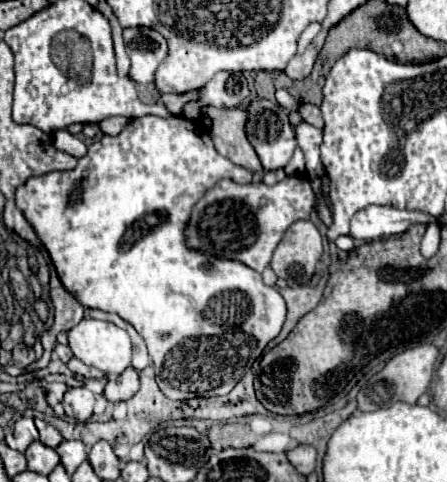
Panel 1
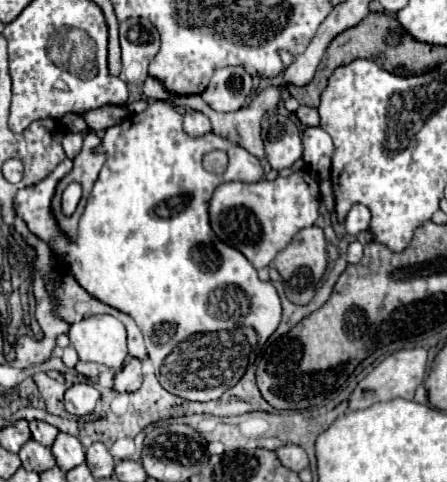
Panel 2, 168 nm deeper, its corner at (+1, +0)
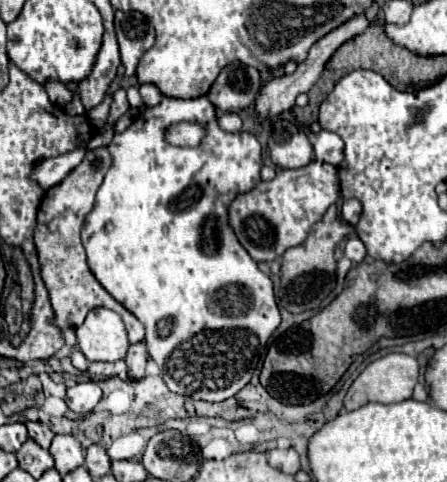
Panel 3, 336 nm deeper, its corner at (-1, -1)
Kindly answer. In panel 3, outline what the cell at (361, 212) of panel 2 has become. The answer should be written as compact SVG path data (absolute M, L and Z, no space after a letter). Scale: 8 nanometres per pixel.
M356 198L344 200L344 204L342 204L342 218L344 218L348 224L356 226L360 212L362 212L362 204L360 204L360 200L356 200Z

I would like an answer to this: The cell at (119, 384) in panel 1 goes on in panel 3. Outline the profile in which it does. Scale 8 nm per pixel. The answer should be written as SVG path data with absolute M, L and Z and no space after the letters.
M144 342L130 344L128 354L126 354L126 364L128 364L128 370L130 370L130 374L132 374L132 376L136 376L136 378L142 378L142 376L144 376L146 360L148 360L146 344L144 344Z

